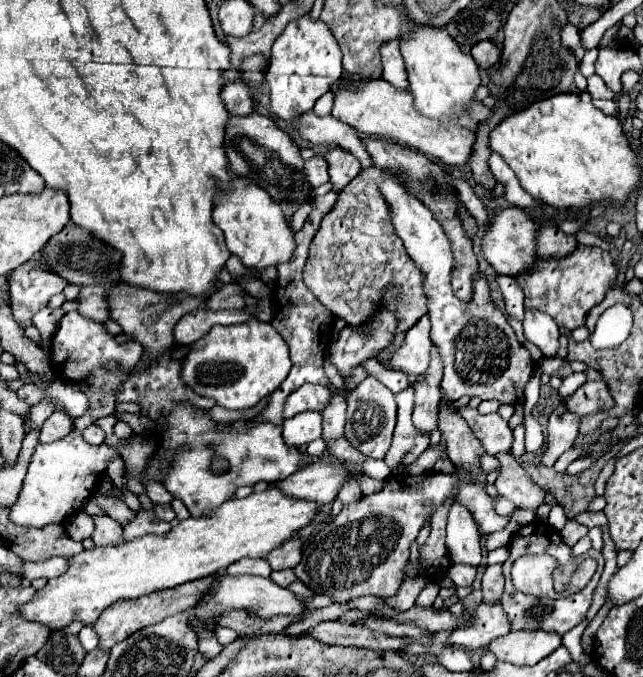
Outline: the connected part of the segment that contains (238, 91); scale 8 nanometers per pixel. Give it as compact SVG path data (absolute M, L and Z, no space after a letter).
M244 80L228 82L222 90L222 100L232 116L248 116L250 112L254 112L254 100Z

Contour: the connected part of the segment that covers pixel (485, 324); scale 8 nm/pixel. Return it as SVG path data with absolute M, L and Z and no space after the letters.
M384 180L382 194L386 202L390 202L392 222L402 238L408 256L420 266L426 274L424 290L430 296L428 300L428 316L432 320L432 342L438 348L444 366L442 390L452 394L454 398L476 396L480 400L498 400L500 404L512 404L514 408L524 402L524 386L534 374L534 360L530 352L516 340L514 330L506 322L506 316L498 310L492 294L488 278L478 272L472 280L474 294L468 302L458 300L452 290L454 254L450 248L450 240L432 212L416 198L410 196L398 182Z

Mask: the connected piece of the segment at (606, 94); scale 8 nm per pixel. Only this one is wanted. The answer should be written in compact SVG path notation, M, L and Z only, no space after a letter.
M592 74L588 78L588 92L590 92L592 98L614 98L614 92L610 92L606 88L606 84L596 74Z

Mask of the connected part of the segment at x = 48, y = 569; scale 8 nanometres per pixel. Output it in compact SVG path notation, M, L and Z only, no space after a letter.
M60 556L42 560L42 562L26 562L22 566L22 574L28 580L34 580L34 578L46 578L46 580L58 578L66 570L68 570L68 558L60 558Z

